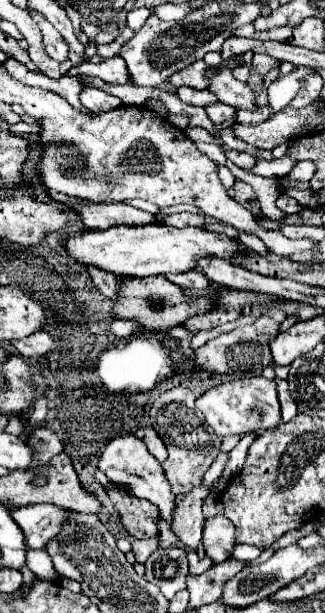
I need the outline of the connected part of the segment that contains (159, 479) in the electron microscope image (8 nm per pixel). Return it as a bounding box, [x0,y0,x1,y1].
[99,435,175,523]

